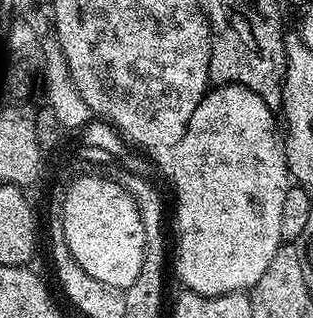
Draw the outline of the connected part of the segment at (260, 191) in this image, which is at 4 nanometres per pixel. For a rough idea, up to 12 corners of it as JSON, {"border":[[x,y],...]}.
{"border":[[212,87],[170,149],[173,260],[202,296],[269,270],[276,113]]}

